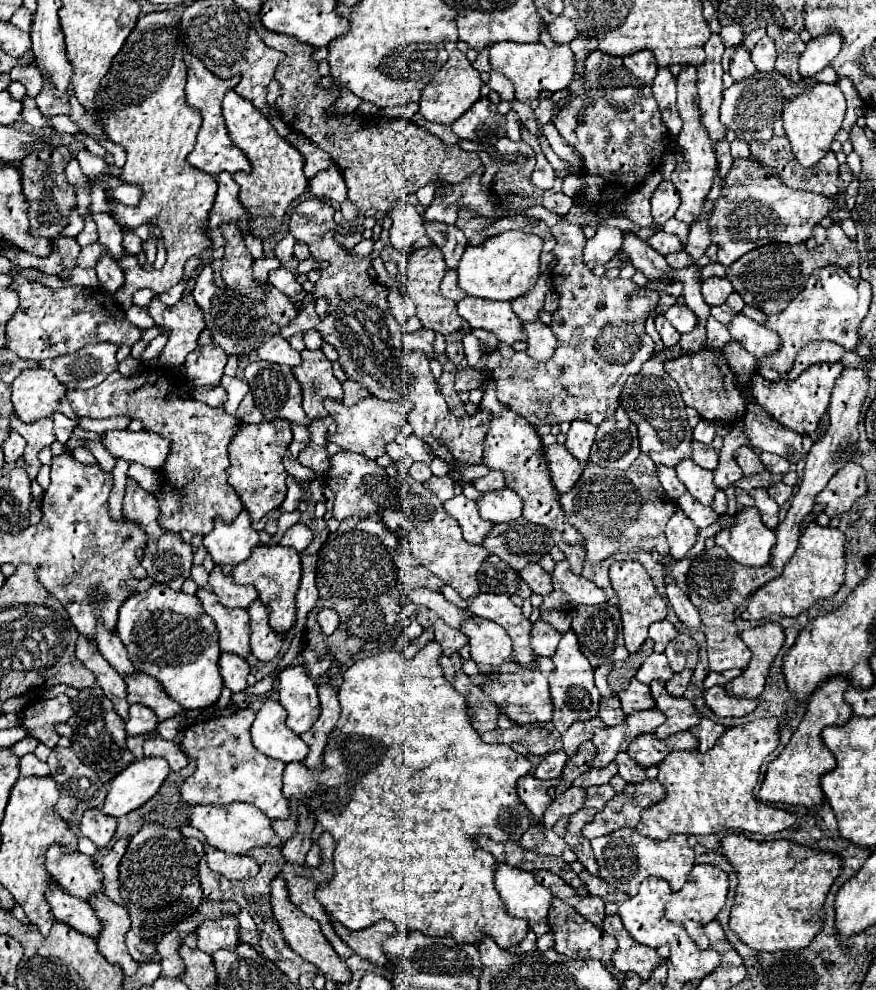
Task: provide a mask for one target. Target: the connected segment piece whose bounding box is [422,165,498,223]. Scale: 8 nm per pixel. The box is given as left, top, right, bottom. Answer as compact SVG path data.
M484 165L474 175L470 175L462 182L449 185L442 197L434 197L434 201L426 207L424 219L426 221L440 221L440 223L456 223L458 209L467 206L470 211L478 215L498 215L498 205L492 193L482 191L480 179L484 175Z

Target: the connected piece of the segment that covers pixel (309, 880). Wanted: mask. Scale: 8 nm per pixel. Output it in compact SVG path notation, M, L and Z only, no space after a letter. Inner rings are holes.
M322 833L320 839L318 839L318 845L322 847L322 865L320 865L318 869L308 869L306 865L298 867L298 865L290 865L290 863L286 863L286 865L282 865L282 877L288 881L290 901L292 901L296 907L300 907L308 917L316 919L316 921L320 923L320 927L322 927L322 933L324 933L326 939L332 943L334 951L336 951L342 959L348 959L348 957L354 955L354 951L352 951L346 943L342 943L342 939L334 933L334 927L332 927L330 917L326 915L324 907L322 907L322 905L318 903L318 899L314 897L314 889L318 889L318 885L324 885L324 883L328 883L330 877L334 877L334 859L332 859L332 855L334 855L334 849L336 849L336 841L334 841L334 837L332 837L330 833Z

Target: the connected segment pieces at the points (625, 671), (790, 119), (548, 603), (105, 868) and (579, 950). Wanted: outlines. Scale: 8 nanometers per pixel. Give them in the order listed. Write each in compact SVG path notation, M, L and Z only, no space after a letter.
M648 639L646 645L642 645L642 649L638 653L630 655L626 661L614 663L614 669L610 671L610 677L608 677L608 685L614 695L622 693L622 689L626 689L626 685L630 685L630 679L636 675L642 661L646 661L646 657L650 657L650 655L652 655L652 641Z
M818 83L810 93L802 93L796 99L790 99L786 103L782 119L784 119L786 135L790 137L790 143L792 143L794 157L802 167L806 169L814 167L814 163L818 163L826 155L826 151L830 151L834 135L842 127L844 115L846 115L846 99L838 89L838 85Z
M568 561L556 563L552 581L554 581L554 591L544 597L542 609L570 611L578 605L598 605L608 601L606 593L600 587L596 587L592 581L580 575L574 575L570 571Z
M122 839L118 841L110 851L104 851L100 853L94 861L98 865L98 869L104 873L104 883L106 883L106 895L116 901L118 905L124 907L124 901L120 897L120 885L118 885L118 865L120 865L120 859L124 857L126 853L126 845L128 841Z
M554 899L548 915L548 923L556 937L556 951L570 959L598 957L608 969L612 969L612 953L616 949L614 937L602 933L602 929L590 925L574 907Z

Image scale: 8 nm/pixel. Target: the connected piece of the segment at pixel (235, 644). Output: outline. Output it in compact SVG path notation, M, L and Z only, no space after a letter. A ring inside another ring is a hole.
M198 589L196 597L200 599L204 611L214 619L220 631L220 651L236 653L240 657L250 655L250 617L246 609L226 609L220 605L216 595L206 589Z

